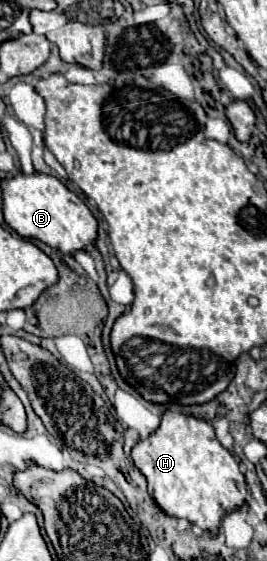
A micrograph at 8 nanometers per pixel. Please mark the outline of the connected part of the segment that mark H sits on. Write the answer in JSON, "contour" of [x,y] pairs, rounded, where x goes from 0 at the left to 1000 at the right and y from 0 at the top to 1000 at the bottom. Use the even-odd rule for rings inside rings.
{"contour":[[[625,733],[596,765],[521,786],[491,815],[506,832],[543,847],[558,882],[640,922],[700,925],[783,954],[820,950],[835,922],[888,911],[925,893],[925,861],[895,840],[888,818],[843,800],[798,768],[798,758],[663,733]]]}

